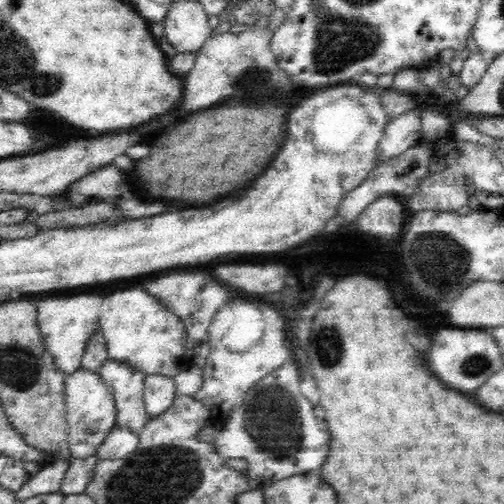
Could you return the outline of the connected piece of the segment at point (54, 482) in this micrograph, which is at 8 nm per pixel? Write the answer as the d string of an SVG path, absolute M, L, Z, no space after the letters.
M52 461L50 464L46 464L38 474L24 481L16 490L19 501L60 489L68 463L66 461Z

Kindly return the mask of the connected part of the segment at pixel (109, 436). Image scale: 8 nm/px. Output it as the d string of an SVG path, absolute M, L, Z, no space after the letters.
M114 422L104 433L104 440L98 444L94 456L100 459L124 458L131 454L138 444L138 436L130 428Z

